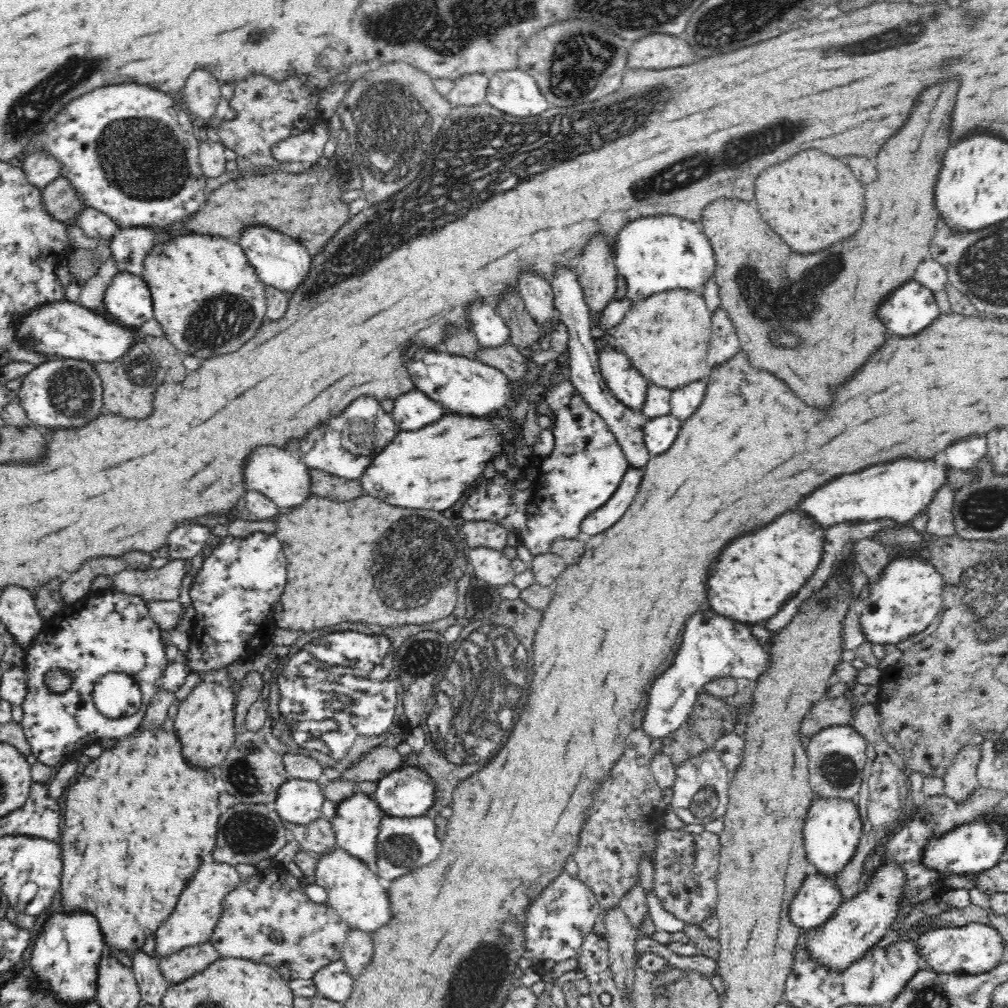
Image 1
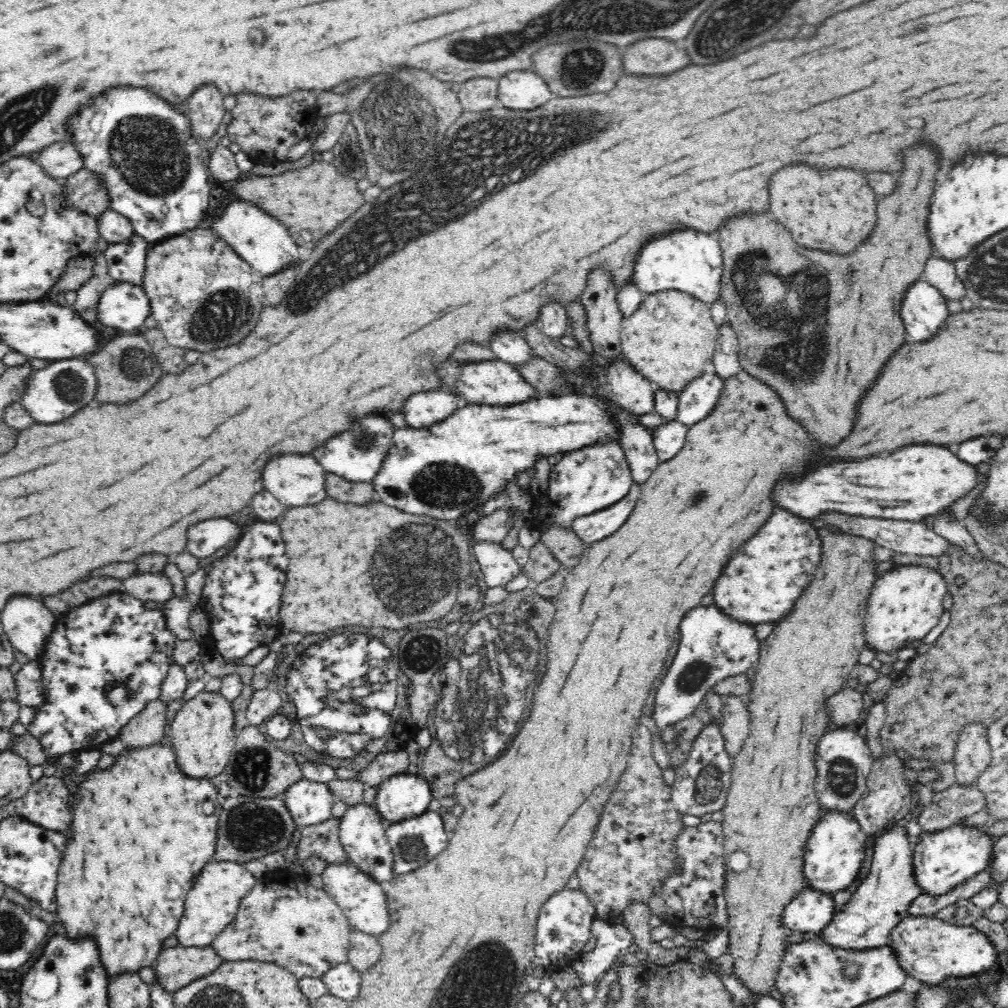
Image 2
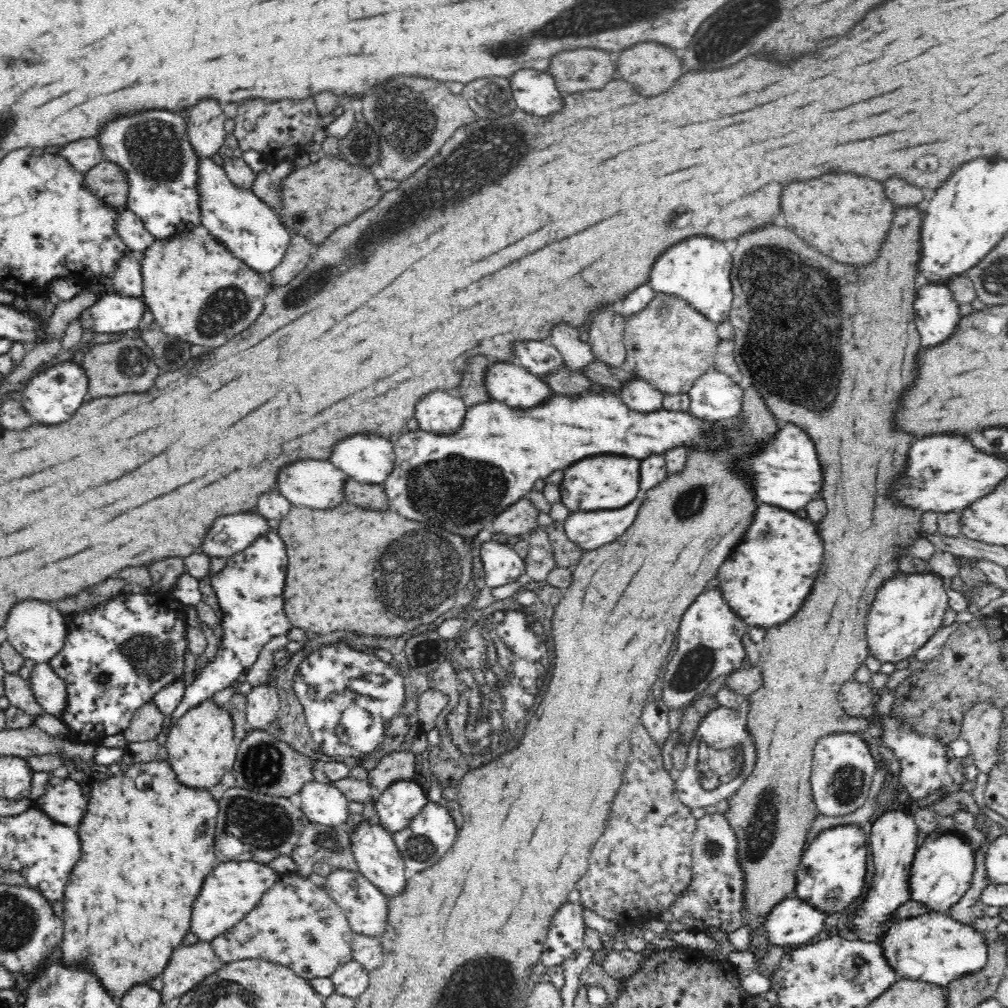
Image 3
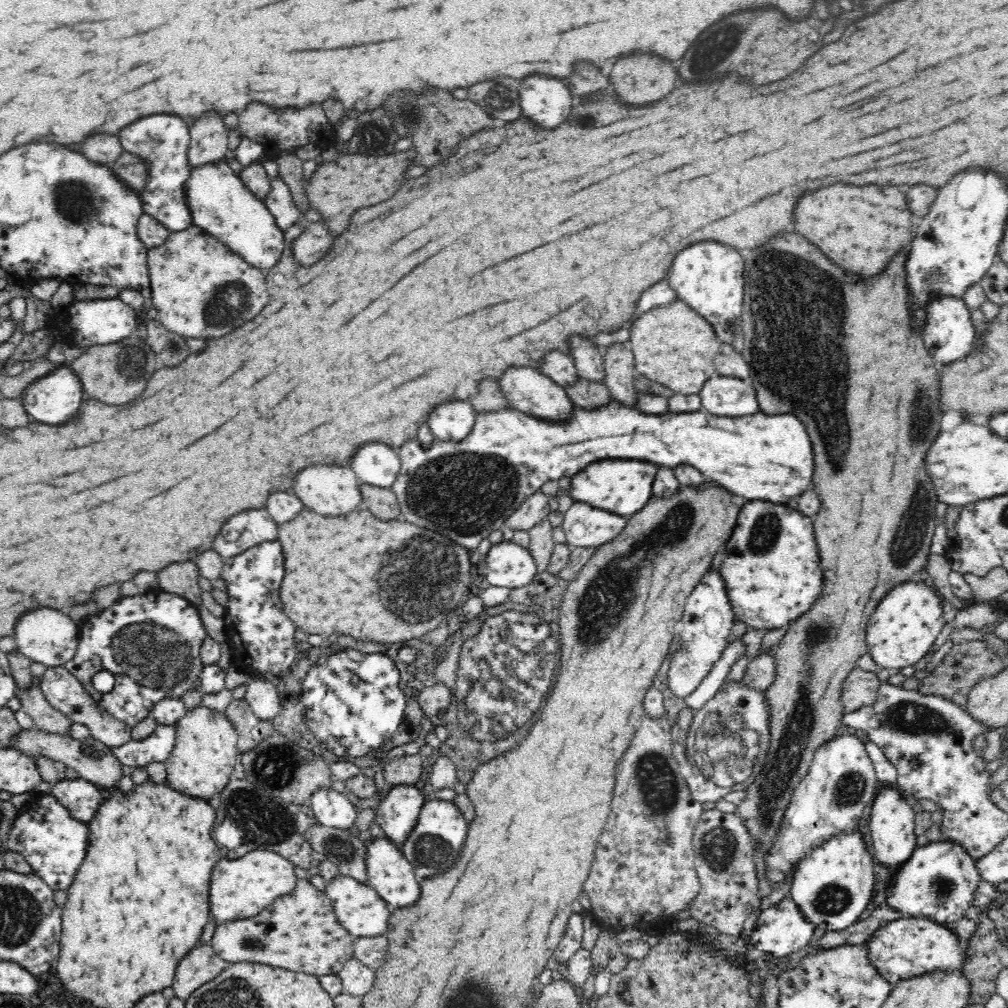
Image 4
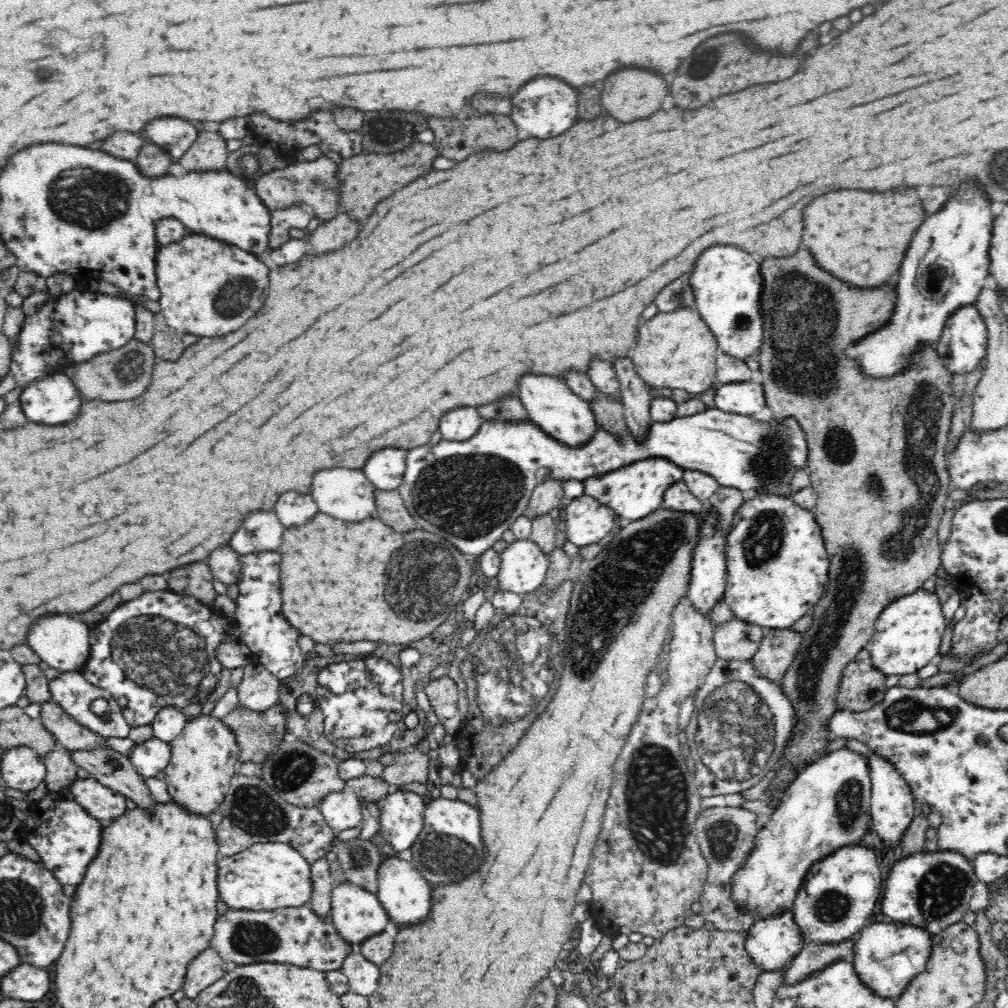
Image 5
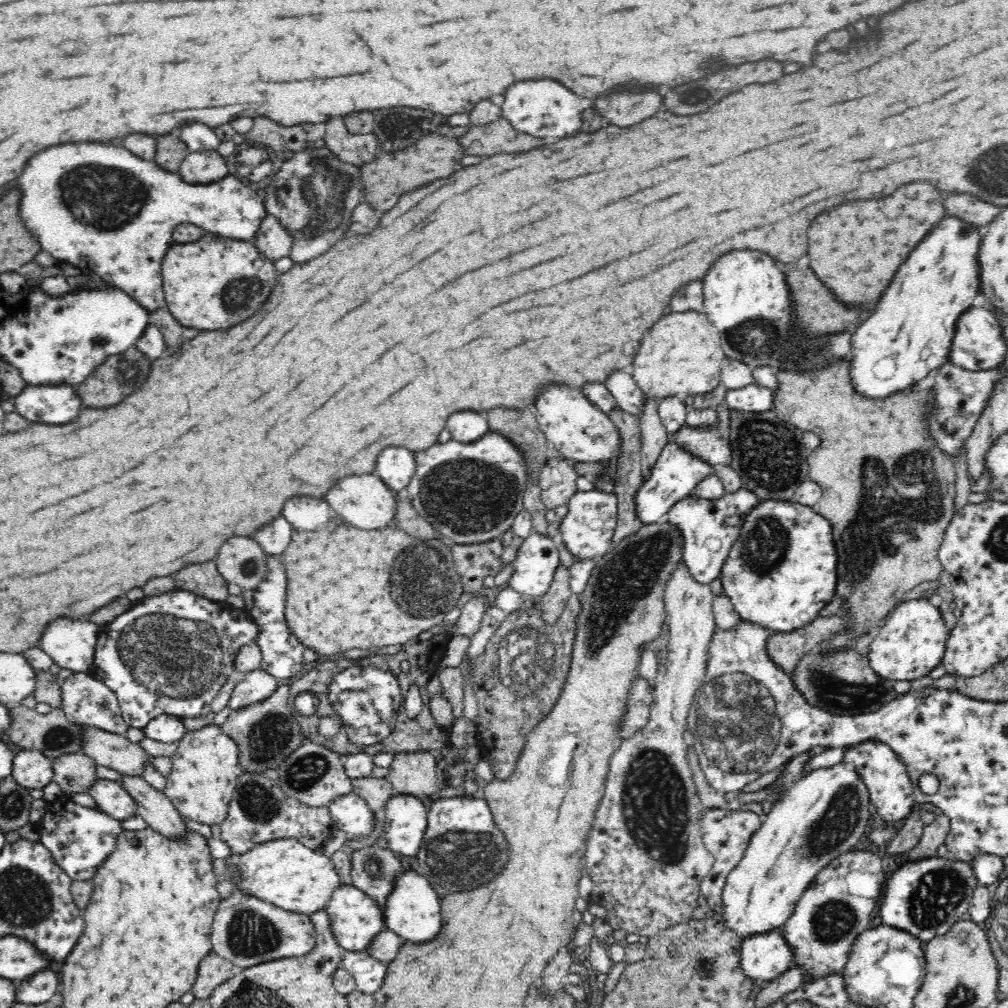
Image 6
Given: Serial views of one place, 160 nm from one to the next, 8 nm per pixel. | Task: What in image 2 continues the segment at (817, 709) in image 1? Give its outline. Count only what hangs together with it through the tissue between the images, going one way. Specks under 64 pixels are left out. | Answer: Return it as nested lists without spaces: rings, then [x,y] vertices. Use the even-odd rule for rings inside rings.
[[[848,686],[833,694],[827,700],[825,708],[833,727],[837,728],[856,722],[865,710],[862,693]]]

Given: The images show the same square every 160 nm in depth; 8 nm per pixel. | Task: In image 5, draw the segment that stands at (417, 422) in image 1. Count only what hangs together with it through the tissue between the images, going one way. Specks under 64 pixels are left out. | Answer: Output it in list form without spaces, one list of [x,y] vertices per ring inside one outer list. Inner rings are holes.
[[[454,408],[440,418],[440,432],[446,440],[466,440],[474,436],[482,422],[476,408]]]

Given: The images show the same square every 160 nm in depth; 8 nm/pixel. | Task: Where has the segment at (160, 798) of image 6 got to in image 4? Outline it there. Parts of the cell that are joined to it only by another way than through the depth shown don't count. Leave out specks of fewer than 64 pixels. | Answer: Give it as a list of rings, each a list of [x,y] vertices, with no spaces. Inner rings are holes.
[[[36,727],[20,731],[11,742],[11,747],[30,756],[42,755],[52,760],[63,762],[67,767],[74,768],[80,779],[99,784],[106,789],[117,787],[122,778],[121,762],[112,754],[112,746],[106,746],[92,736],[74,739],[70,735],[48,733]]]

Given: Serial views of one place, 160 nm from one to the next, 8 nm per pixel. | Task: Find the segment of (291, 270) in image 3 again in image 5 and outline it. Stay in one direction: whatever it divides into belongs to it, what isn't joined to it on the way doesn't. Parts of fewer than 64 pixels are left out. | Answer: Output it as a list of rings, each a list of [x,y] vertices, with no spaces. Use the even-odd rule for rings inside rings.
[[[339,212],[334,218],[320,223],[308,236],[307,242],[314,248],[316,254],[340,250],[340,246],[348,244],[356,238],[360,224],[350,220],[347,213]]]

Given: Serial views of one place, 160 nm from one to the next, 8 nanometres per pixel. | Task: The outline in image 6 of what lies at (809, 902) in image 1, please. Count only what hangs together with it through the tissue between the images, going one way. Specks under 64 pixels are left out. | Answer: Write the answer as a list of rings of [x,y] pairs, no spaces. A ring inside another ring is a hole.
[[[778,929],[745,938],[740,953],[742,971],[762,986],[787,972],[794,962],[792,948]]]

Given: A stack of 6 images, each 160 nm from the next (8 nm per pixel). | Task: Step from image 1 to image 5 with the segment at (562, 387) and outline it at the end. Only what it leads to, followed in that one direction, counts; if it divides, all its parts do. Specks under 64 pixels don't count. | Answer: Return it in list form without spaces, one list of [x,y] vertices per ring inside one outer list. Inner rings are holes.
[[[652,456],[617,468],[608,474],[592,476],[584,480],[583,494],[592,496],[624,521],[637,521],[658,510],[662,506],[665,492],[676,482],[684,482],[684,468],[676,466],[671,460]]]

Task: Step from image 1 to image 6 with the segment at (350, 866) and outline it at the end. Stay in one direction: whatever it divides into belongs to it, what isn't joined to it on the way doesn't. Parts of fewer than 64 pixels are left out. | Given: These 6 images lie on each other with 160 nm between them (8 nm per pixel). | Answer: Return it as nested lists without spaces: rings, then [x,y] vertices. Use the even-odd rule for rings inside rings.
[[[353,885],[340,886],[332,894],[325,911],[330,917],[330,928],[338,944],[346,951],[366,951],[374,936],[384,928],[385,918],[382,906]]]

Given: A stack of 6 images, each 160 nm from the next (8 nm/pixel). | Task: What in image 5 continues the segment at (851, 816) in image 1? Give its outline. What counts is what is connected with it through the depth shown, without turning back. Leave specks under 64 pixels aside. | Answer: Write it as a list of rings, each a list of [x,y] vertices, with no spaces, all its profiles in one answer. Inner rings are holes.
[[[860,843],[840,848],[814,864],[804,877],[803,888],[791,908],[804,944],[838,944],[858,936],[880,898],[881,880],[874,852]]]

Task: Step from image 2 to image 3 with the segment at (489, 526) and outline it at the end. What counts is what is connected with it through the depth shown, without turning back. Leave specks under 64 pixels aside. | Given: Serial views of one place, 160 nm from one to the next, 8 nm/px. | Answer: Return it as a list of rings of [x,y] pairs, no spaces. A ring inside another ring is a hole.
[[[527,496],[522,497],[518,502],[508,505],[504,512],[496,515],[490,530],[496,534],[507,534],[512,537],[525,534],[538,527],[536,523],[538,512]]]

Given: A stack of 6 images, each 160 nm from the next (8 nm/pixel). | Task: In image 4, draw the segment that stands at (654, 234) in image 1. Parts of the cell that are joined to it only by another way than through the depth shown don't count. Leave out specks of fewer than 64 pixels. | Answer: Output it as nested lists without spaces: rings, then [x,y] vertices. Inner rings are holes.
[[[700,242],[692,244],[690,248],[684,248],[684,252],[678,252],[676,260],[672,262],[672,272],[668,274],[668,284],[676,291],[677,298],[693,308],[700,316],[716,328],[718,336],[726,344],[733,343],[731,328],[739,323],[744,298],[744,259],[732,246],[724,246],[718,242]]]

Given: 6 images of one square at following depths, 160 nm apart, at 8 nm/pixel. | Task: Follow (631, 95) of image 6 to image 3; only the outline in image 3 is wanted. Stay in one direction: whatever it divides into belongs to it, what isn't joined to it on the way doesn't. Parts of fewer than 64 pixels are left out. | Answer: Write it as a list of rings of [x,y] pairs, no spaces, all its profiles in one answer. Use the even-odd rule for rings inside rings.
[[[644,42],[624,50],[618,58],[618,72],[632,82],[640,94],[656,96],[668,90],[680,76],[680,58],[672,48]]]

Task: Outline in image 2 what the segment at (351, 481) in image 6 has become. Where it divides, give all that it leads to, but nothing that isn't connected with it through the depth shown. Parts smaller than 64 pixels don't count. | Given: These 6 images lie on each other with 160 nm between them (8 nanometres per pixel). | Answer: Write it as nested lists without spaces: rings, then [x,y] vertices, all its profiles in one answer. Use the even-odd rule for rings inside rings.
[[[282,454],[272,458],[266,466],[264,466],[264,488],[276,496],[278,502],[286,504],[286,506],[308,506],[308,504],[316,504],[326,498],[326,474],[324,467],[318,464],[315,458],[310,456],[298,456],[298,454]]]

